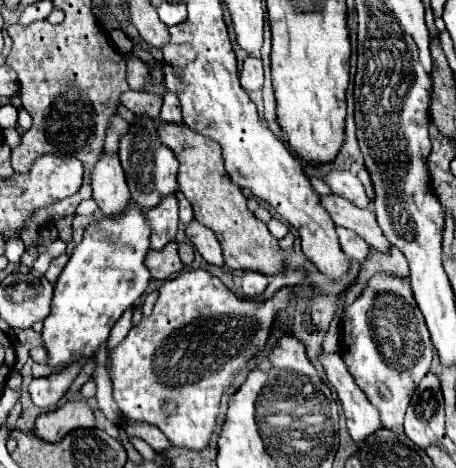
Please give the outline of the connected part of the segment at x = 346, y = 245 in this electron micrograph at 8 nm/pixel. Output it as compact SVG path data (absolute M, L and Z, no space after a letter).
M337 227L337 233L343 233L339 235L339 243L341 243L341 249L347 257L355 259L355 261L365 261L365 257L369 255L369 245L351 229L345 229L345 227Z

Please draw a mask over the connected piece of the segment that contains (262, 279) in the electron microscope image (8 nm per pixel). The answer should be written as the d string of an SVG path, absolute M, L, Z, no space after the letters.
M249 271L247 275L243 275L243 283L241 285L243 285L243 291L245 291L247 297L261 297L265 287L267 287L267 283L269 283L267 275Z

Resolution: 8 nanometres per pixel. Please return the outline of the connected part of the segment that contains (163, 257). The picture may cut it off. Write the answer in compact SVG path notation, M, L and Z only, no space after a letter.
M169 243L161 251L153 251L153 249L147 251L145 263L153 279L167 279L183 271L183 263L177 253L177 243Z

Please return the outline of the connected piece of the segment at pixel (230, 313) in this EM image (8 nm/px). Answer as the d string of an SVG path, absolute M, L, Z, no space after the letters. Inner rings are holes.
M191 269L163 283L153 313L141 319L111 355L109 377L123 417L157 425L173 445L207 447L223 391L231 385L235 373L263 349L275 313L287 305L293 293L311 295L311 287L283 287L271 299L261 301L237 297L203 269ZM165 399L177 401L175 413L165 415L161 409Z

